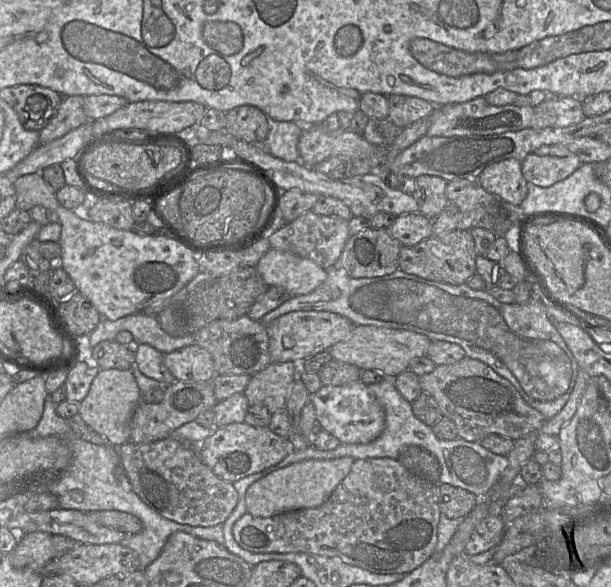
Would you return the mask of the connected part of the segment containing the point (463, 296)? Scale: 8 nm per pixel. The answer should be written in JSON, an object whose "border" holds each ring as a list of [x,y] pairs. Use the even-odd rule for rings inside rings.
{"border":[[[333,266],[327,269],[326,280],[316,289],[306,295],[292,296],[265,314],[260,322],[266,326],[289,312],[309,310],[337,313],[354,325],[408,330],[424,334],[431,340],[456,343],[462,347],[467,357],[484,362],[509,380],[522,398],[547,420],[556,416],[566,405],[580,369],[571,350],[549,320],[546,305],[534,296],[525,304],[506,304],[496,300],[487,289],[474,290],[466,284],[451,285],[431,281],[400,269],[381,277],[352,278],[344,268]]]}

